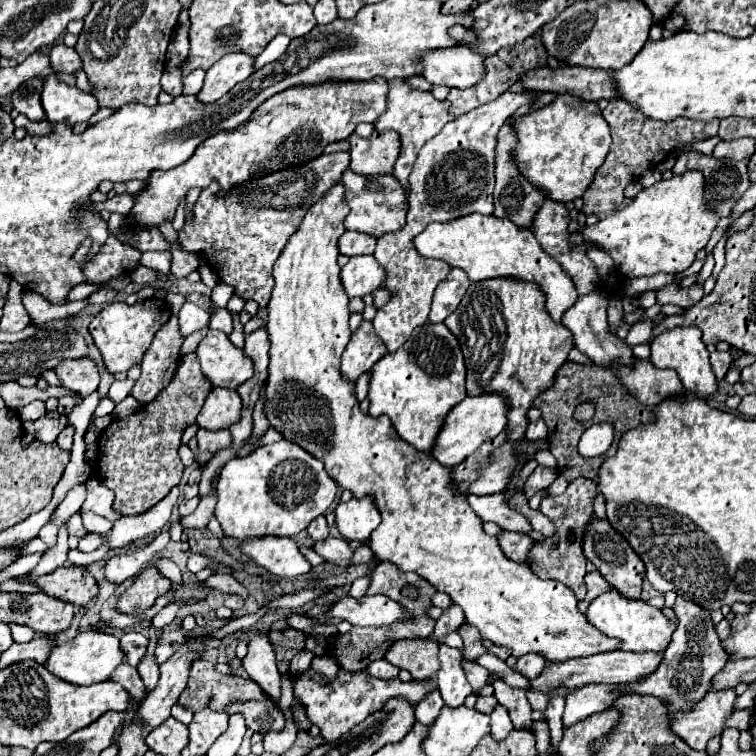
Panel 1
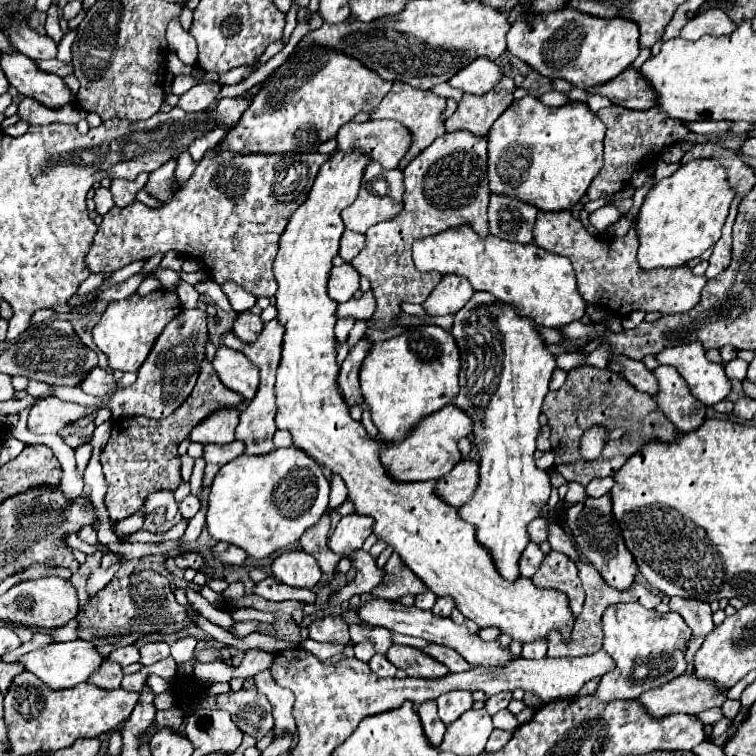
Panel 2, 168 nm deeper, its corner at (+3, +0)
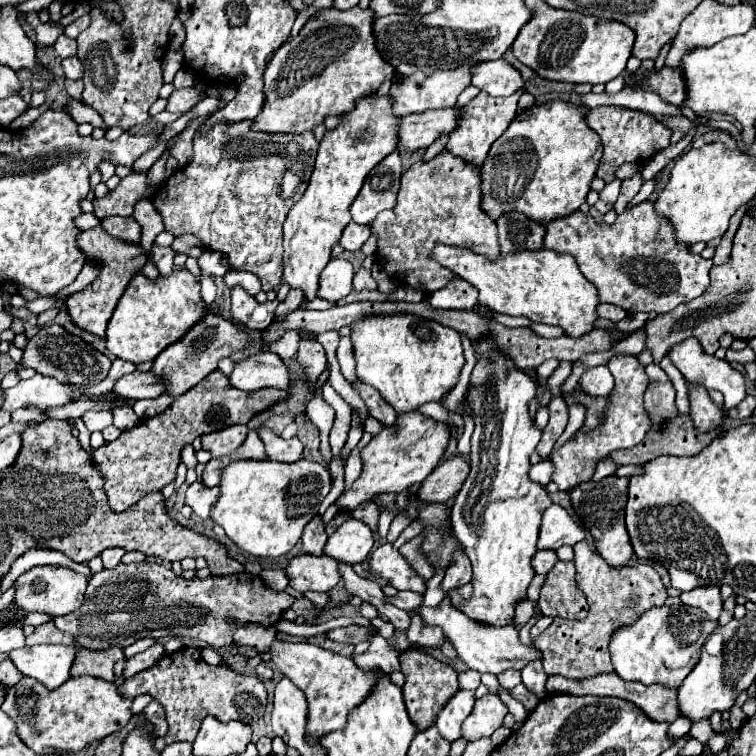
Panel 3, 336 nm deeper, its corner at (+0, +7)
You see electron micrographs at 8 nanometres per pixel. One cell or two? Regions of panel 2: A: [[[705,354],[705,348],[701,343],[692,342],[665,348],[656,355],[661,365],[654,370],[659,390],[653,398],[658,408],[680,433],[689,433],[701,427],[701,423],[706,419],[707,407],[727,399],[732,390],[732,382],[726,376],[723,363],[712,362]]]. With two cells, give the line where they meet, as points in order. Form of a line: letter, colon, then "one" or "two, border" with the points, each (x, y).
A: two, border (661, 365), (671, 365), (688, 385), (689, 390), (706, 407)

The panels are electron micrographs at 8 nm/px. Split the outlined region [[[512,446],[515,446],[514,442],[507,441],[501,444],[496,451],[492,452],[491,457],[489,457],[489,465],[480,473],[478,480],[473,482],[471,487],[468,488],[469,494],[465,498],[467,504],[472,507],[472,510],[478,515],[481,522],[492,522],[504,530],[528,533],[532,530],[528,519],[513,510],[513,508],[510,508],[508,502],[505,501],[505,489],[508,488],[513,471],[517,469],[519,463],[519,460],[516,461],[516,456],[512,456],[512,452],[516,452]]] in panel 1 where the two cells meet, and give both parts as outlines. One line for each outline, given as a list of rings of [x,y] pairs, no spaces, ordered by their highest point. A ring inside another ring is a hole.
[[[507,441],[492,452],[489,465],[480,473],[478,480],[468,488],[468,493],[477,496],[505,493],[513,471],[517,469],[519,463],[516,456],[512,456],[512,452],[516,452],[512,446],[515,446],[514,442]]]
[[[469,493],[465,498],[483,523],[492,522],[501,529],[519,533],[528,533],[532,530],[528,519],[508,506],[505,493],[485,496]]]

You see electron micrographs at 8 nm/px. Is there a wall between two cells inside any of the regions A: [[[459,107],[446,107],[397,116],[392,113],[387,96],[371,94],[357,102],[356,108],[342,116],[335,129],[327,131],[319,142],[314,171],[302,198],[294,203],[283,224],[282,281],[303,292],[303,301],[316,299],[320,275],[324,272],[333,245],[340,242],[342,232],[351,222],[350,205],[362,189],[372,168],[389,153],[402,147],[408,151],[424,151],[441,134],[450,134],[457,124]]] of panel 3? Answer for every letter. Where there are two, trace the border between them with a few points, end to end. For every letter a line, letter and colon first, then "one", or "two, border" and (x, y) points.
A: two, border (401, 116), (396, 124), (397, 147)

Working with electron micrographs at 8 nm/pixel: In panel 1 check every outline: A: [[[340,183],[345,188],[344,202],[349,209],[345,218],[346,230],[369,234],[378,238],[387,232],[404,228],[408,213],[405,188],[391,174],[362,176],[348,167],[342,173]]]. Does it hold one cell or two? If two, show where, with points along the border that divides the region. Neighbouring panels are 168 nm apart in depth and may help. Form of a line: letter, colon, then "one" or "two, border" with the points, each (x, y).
A: one

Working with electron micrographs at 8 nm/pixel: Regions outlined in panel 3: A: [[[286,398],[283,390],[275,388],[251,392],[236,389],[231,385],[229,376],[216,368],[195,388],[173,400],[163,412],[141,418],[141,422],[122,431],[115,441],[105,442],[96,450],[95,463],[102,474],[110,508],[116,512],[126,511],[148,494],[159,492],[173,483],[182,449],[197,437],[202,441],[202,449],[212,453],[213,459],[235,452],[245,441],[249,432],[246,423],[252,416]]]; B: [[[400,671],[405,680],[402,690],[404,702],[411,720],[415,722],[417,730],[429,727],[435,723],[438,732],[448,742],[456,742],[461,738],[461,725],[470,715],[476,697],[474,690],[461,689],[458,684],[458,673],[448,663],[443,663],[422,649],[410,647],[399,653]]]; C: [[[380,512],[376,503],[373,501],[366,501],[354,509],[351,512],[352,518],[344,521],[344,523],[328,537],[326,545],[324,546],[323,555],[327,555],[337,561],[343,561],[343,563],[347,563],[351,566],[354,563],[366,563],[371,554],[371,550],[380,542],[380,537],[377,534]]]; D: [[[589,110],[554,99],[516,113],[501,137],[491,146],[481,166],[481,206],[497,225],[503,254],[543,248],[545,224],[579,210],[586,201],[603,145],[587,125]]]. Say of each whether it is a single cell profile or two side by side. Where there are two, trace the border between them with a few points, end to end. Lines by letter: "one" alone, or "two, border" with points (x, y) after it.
A: two, border (245, 424), (229, 424), (199, 436)
B: two, border (458, 687), (455, 693), (437, 712), (435, 722)
C: two, border (352, 518), (359, 518), (371, 530), (371, 535), (376, 543)
D: two, border (494, 219), (503, 212), (518, 211), (544, 224)

